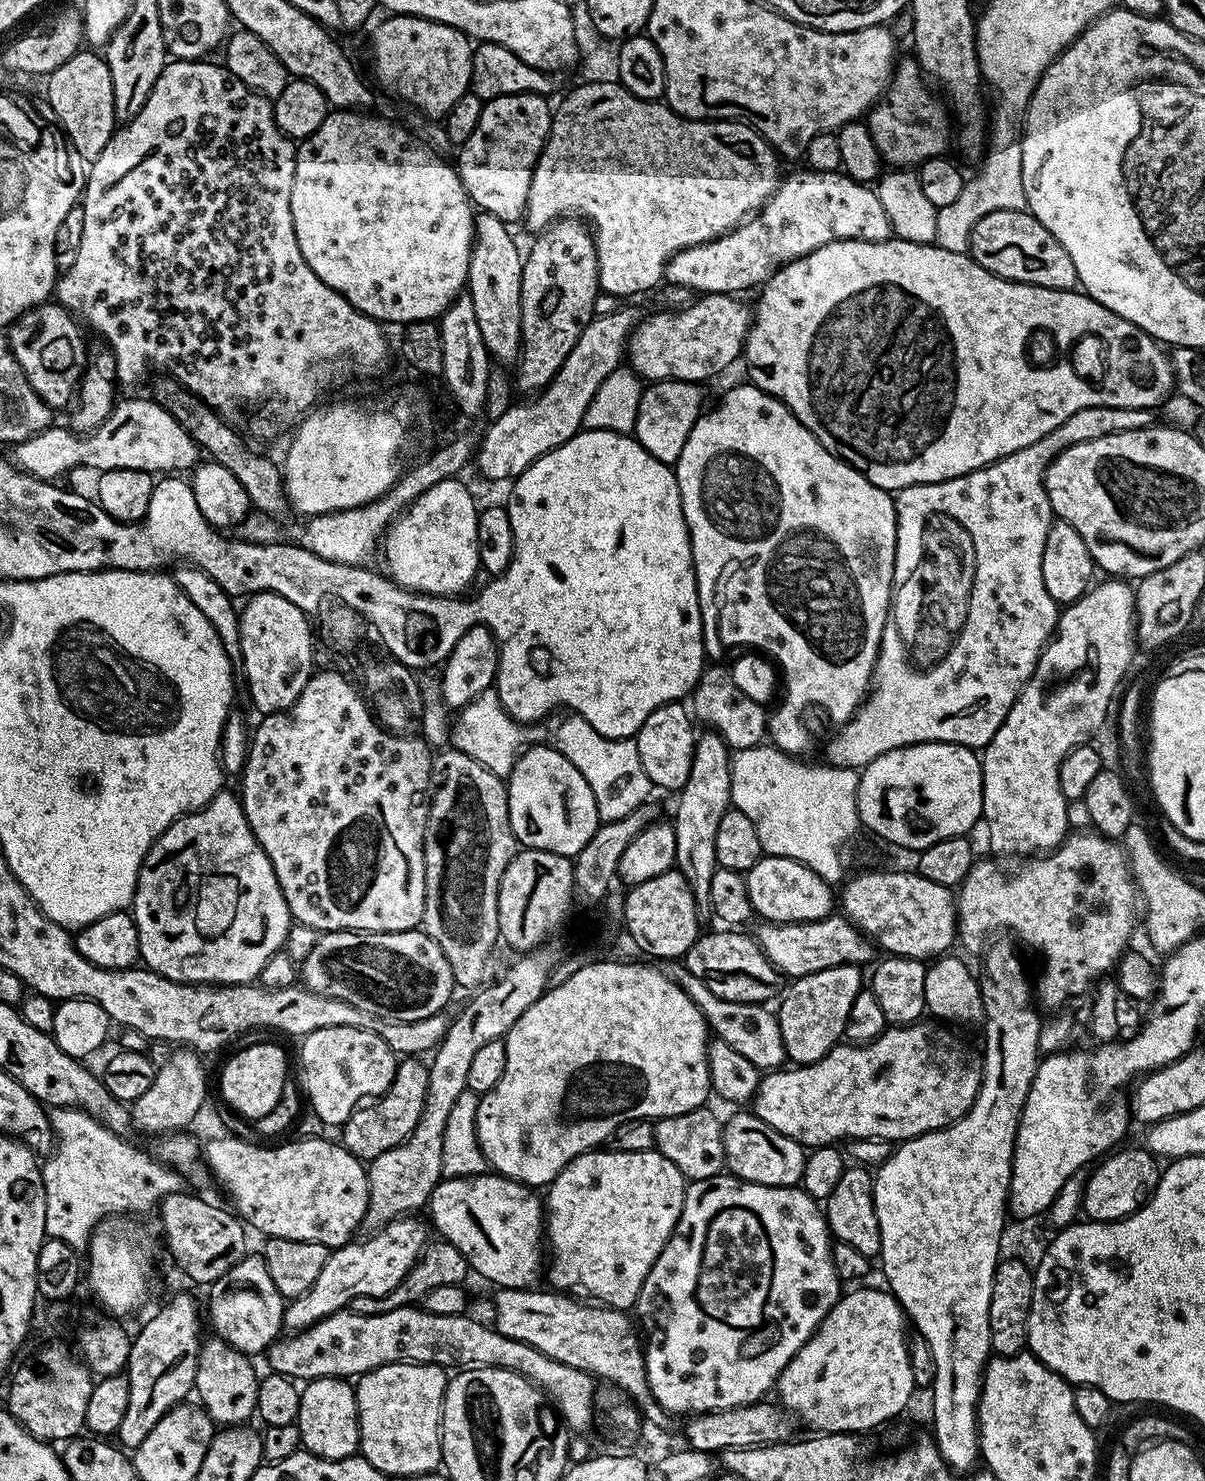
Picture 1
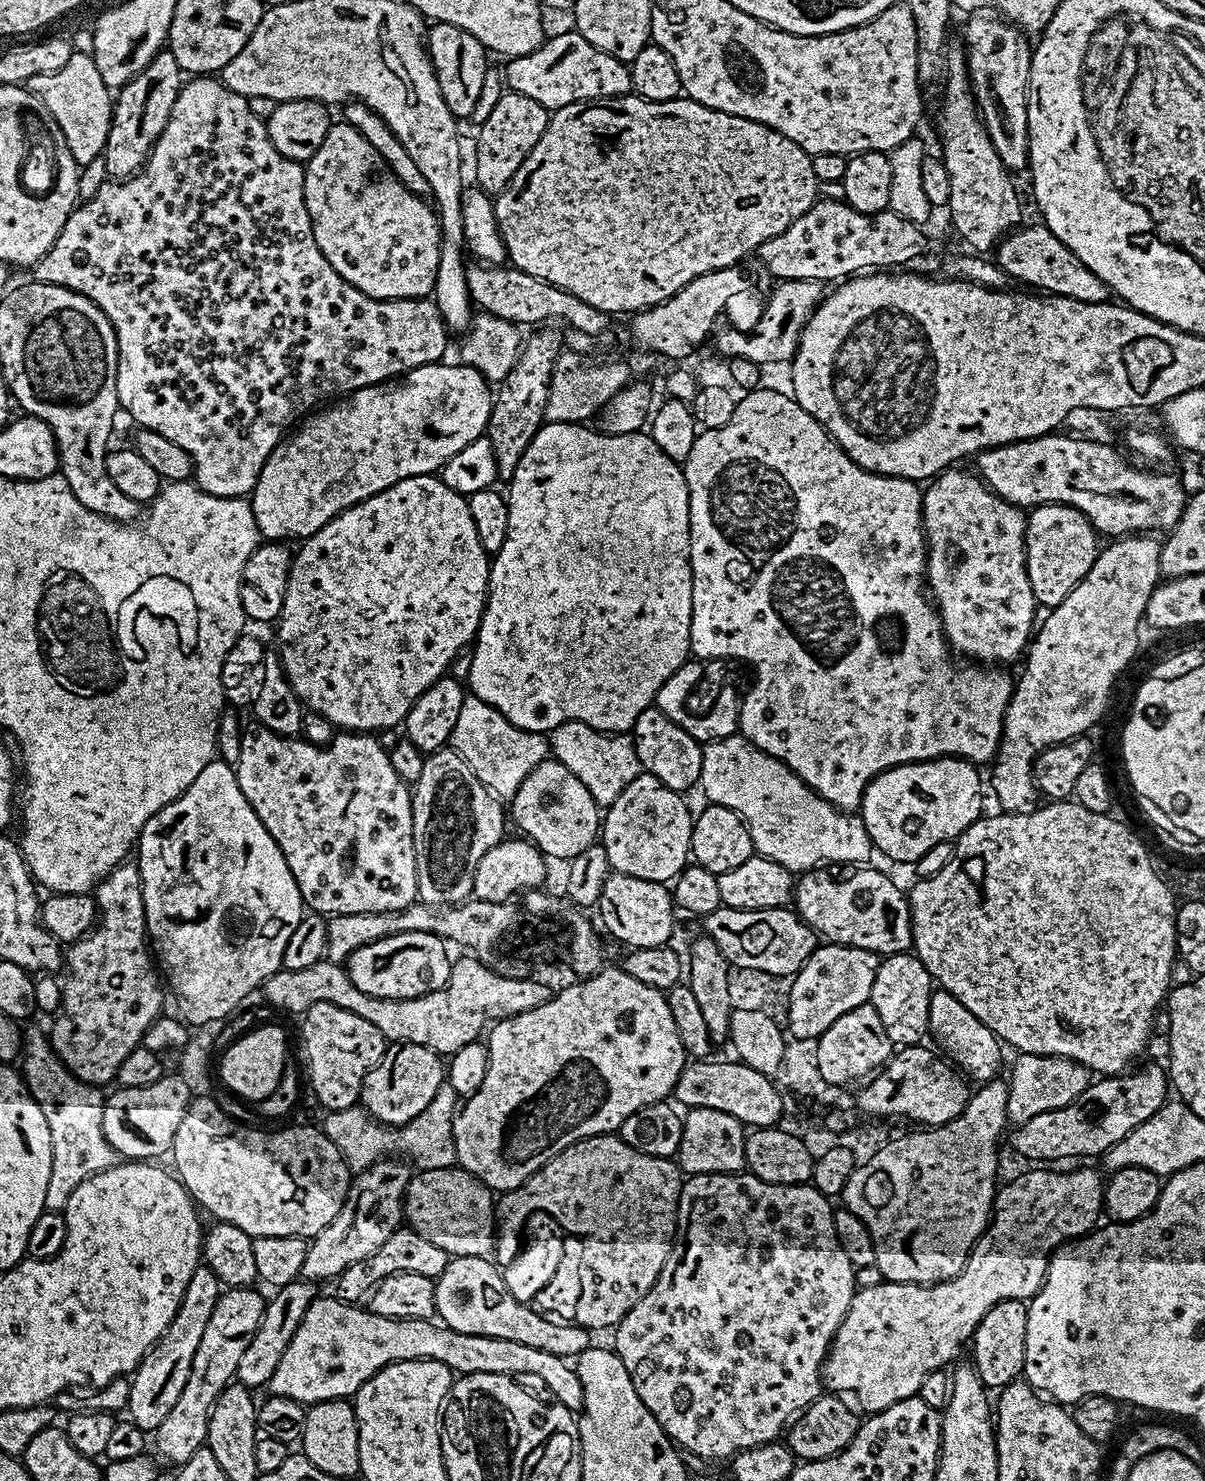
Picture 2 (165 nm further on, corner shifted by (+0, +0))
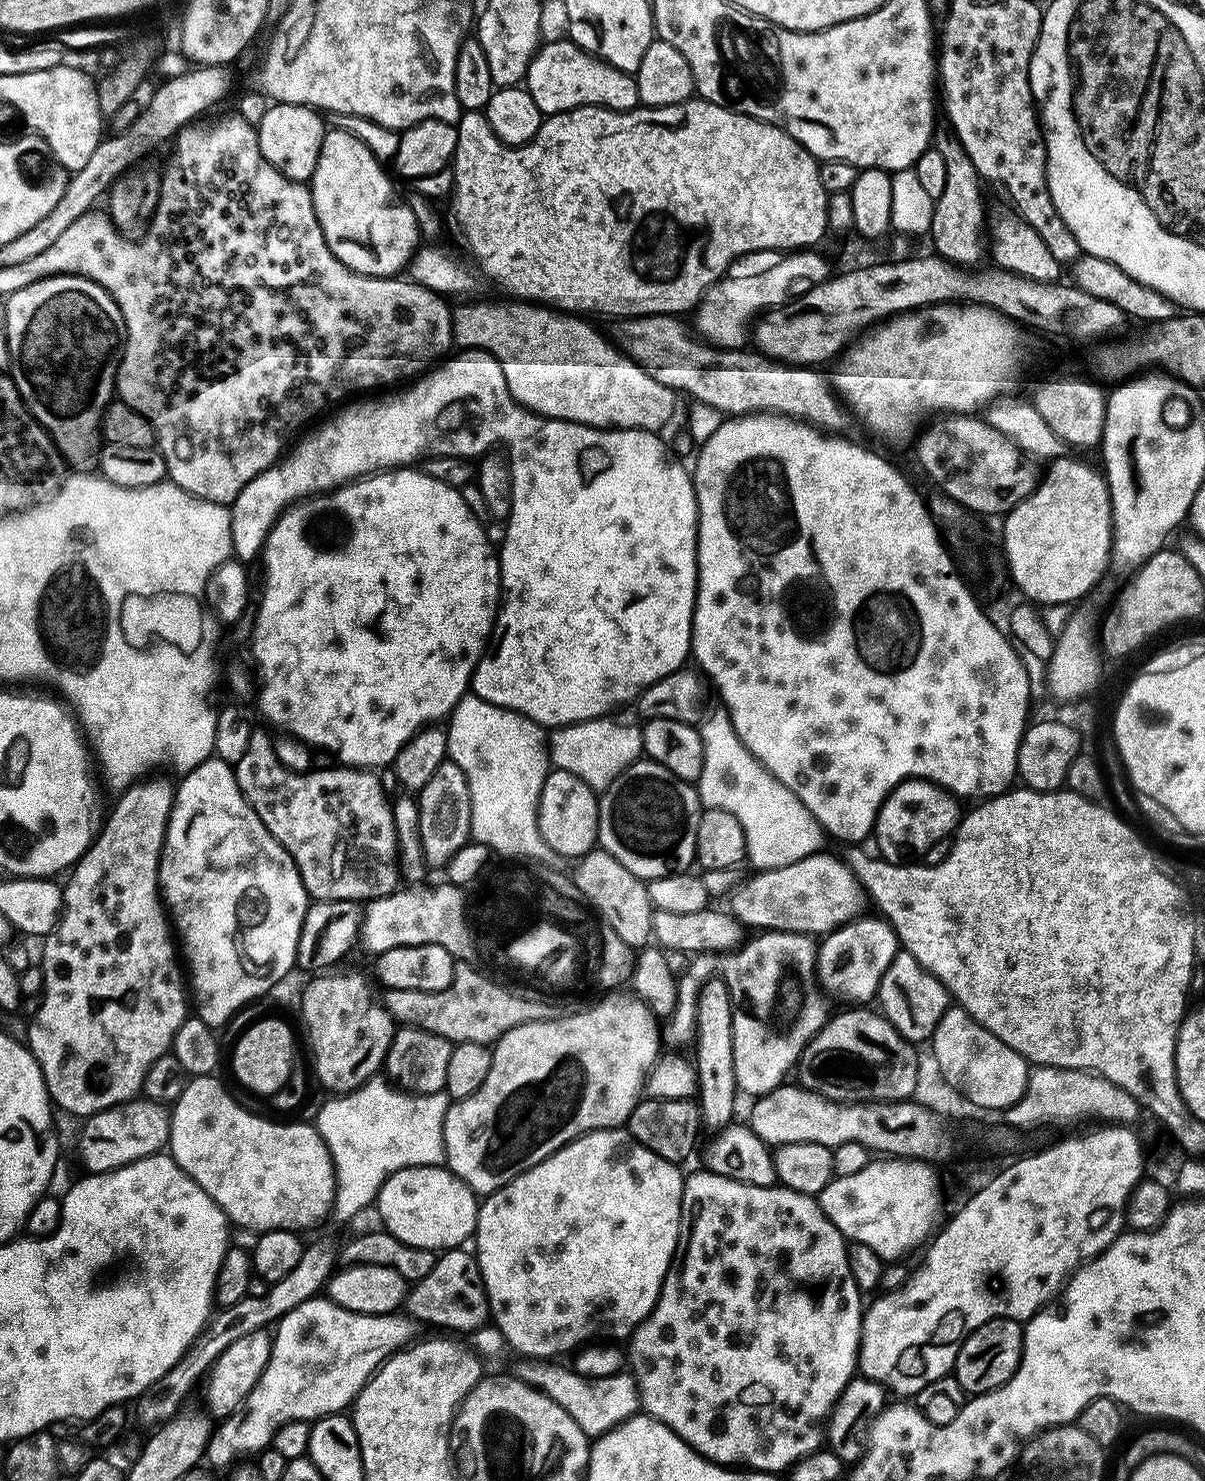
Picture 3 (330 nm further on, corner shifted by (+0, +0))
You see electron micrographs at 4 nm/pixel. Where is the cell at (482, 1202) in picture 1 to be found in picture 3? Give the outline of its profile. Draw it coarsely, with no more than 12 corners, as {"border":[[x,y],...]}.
{"border":[[447,1166],[393,1172],[383,1227],[410,1246],[473,1239],[477,1193]]}

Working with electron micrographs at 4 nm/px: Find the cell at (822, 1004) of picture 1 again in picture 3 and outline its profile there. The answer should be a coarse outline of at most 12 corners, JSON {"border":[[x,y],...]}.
{"border":[[861,918],[827,933],[816,954],[829,997],[860,1006],[896,957],[896,931]]}

